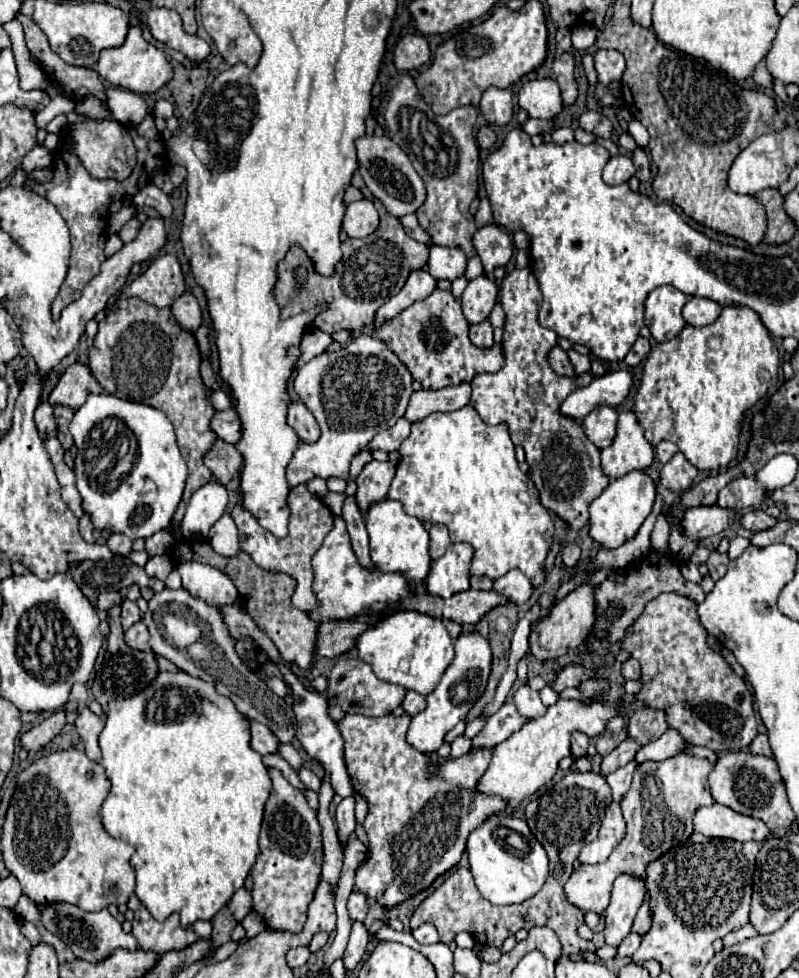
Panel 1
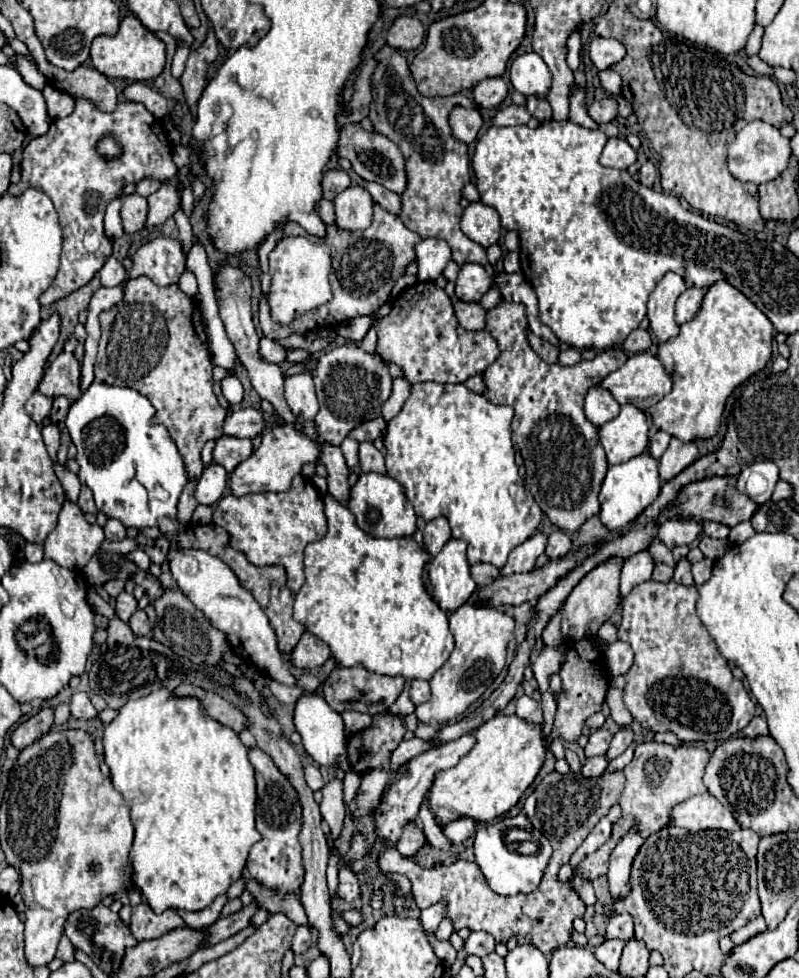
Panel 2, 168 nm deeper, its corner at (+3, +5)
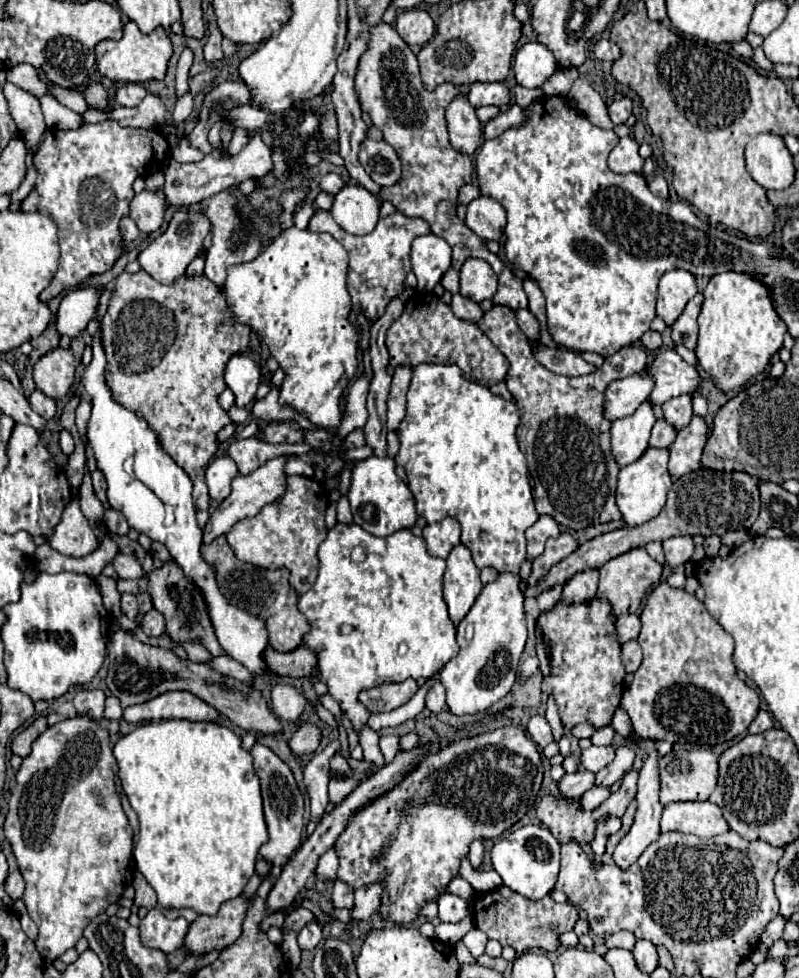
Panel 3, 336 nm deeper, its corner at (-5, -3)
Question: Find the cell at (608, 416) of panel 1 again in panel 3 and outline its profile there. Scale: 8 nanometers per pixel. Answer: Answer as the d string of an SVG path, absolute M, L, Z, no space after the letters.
M643 367L641 371L625 379L611 383L603 403L605 417L615 421L631 415L643 401L647 401L647 397L651 395L651 389L653 389L653 377L649 375L647 367Z

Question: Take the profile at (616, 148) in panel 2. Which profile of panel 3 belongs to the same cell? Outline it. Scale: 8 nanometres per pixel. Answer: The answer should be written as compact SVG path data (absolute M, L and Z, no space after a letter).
M623 137L617 147L609 153L609 169L615 173L639 173L643 159L639 155L639 145L633 137Z

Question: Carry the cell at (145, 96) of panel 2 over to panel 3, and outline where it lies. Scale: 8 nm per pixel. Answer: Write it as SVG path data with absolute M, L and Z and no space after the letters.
M127 83L127 85L123 85L123 87L119 87L119 89L115 91L113 101L115 101L117 105L137 107L137 105L143 101L145 95L147 95L147 91L145 91L145 87L143 87L141 83Z

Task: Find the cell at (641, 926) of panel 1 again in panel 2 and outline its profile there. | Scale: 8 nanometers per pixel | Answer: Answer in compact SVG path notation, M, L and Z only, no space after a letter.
M621 913L611 917L609 925L607 925L607 939L623 939L629 941L633 939L633 917L629 913Z

